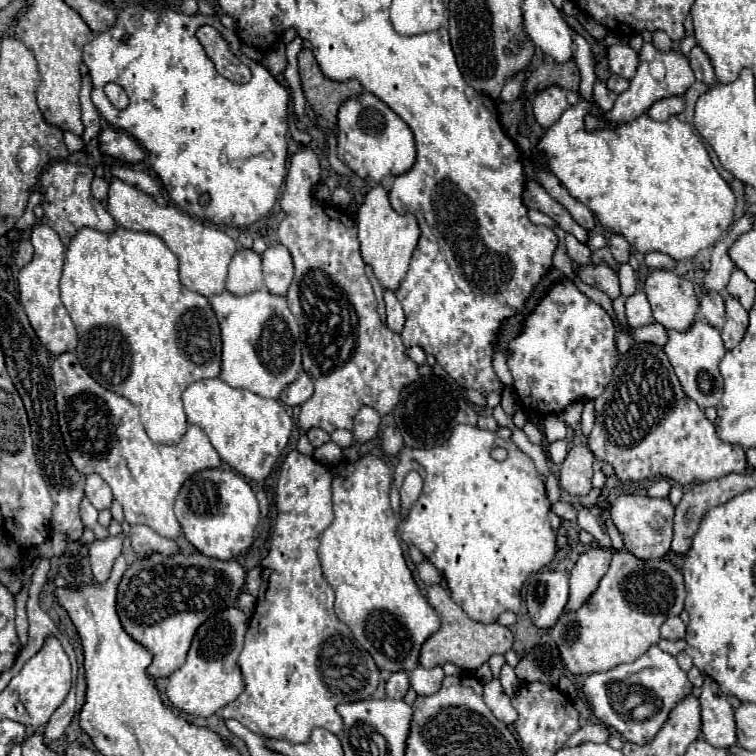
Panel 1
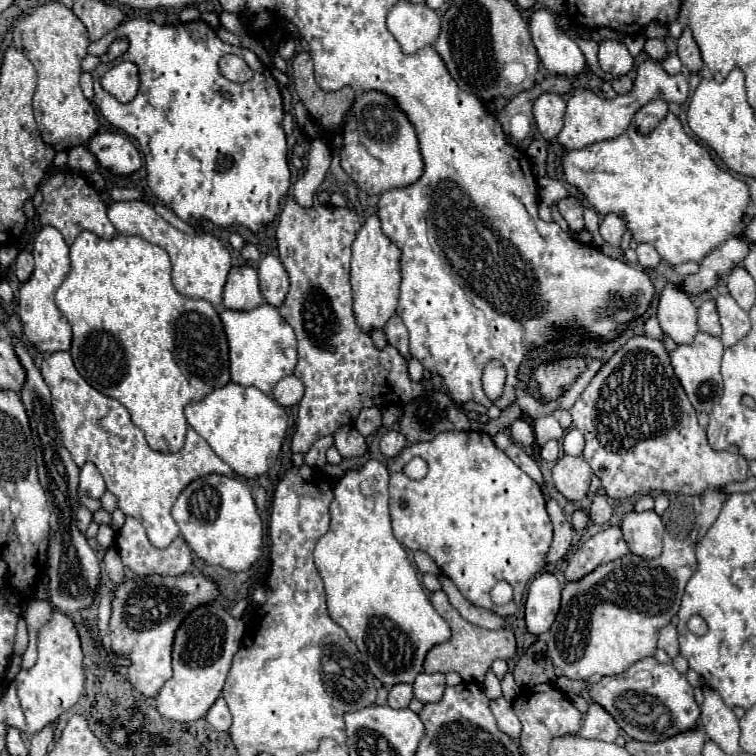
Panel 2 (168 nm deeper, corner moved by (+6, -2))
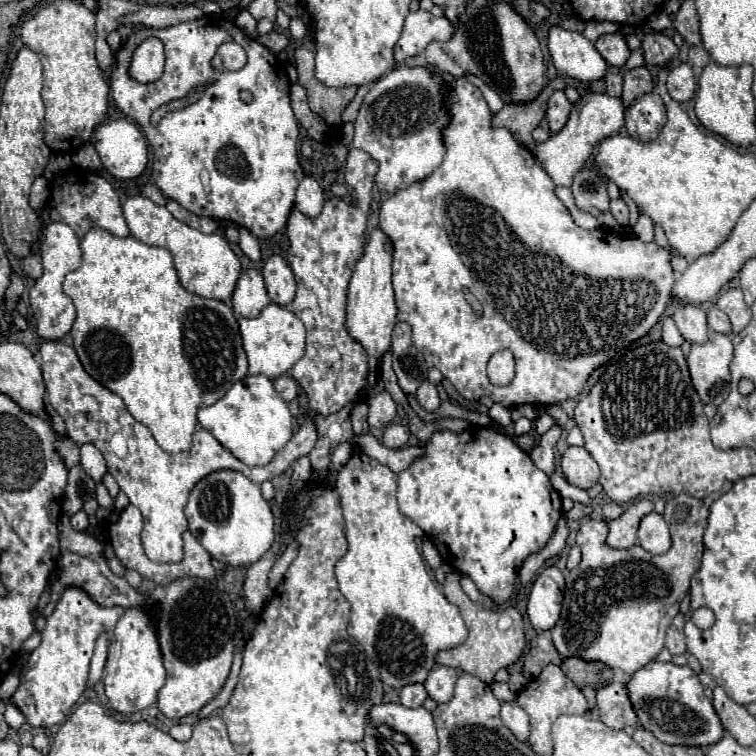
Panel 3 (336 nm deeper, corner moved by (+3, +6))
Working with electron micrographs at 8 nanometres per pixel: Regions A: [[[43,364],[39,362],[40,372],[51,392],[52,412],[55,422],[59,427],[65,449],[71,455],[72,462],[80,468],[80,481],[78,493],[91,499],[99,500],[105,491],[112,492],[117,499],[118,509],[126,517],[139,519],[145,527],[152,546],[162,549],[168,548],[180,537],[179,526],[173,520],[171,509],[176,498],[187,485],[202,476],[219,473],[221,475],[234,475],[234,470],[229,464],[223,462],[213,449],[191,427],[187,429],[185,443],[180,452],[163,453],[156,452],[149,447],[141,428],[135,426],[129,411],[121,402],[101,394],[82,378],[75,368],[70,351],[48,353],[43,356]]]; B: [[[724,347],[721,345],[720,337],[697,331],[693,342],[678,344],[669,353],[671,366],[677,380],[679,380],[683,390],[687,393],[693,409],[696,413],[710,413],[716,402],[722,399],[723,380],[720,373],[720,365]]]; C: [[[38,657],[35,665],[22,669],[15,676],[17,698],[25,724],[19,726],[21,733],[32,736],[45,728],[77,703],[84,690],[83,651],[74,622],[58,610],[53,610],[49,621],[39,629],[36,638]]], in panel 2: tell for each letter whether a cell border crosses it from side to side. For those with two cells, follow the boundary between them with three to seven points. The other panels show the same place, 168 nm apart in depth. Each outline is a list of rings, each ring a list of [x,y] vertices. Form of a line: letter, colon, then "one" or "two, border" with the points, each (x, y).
A: two, border (80, 468), (87, 461), (90, 461), (103, 478), (106, 490)
B: one
C: one

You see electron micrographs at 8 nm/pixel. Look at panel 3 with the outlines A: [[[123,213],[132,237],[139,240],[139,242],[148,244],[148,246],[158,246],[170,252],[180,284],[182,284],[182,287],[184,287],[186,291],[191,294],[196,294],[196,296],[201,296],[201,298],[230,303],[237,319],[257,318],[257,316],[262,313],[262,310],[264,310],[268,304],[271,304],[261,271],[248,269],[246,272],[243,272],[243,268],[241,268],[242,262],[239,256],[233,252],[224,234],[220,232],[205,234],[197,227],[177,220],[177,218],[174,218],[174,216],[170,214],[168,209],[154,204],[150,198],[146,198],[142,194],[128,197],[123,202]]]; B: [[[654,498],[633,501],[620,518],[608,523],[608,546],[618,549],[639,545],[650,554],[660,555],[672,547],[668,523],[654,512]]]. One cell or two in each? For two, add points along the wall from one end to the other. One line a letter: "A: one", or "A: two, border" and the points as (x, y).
A: two, border (243, 272), (235, 283), (230, 302)
B: two, border (653, 511), (650, 511), (639, 522), (636, 531), (636, 541), (638, 543)

